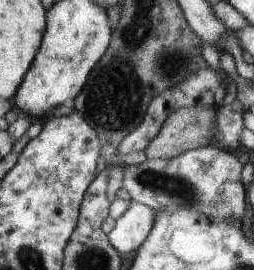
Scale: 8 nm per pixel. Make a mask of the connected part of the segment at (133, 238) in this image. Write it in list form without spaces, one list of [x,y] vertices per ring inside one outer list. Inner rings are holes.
[[[130,202],[129,208],[117,218],[113,229],[106,235],[113,249],[120,254],[135,251],[149,234],[155,212],[149,206]]]

